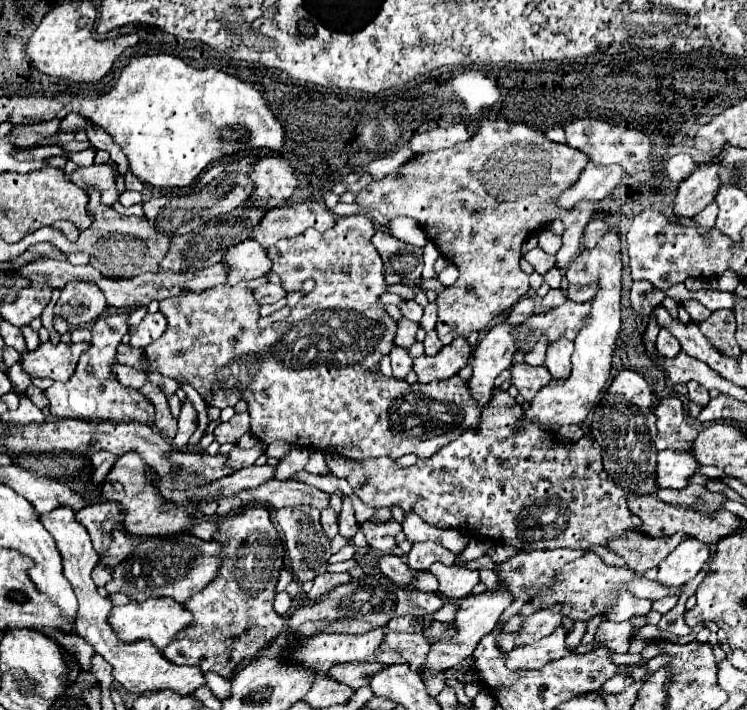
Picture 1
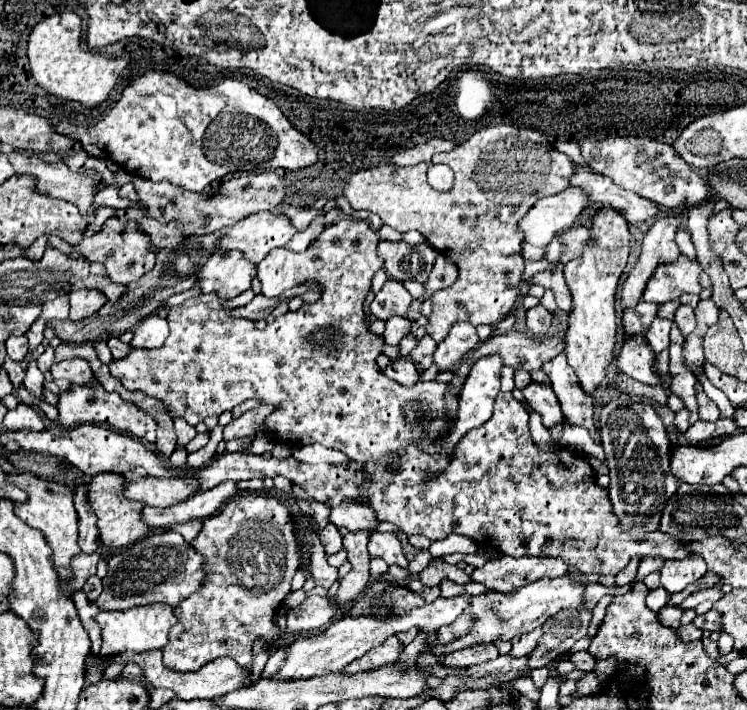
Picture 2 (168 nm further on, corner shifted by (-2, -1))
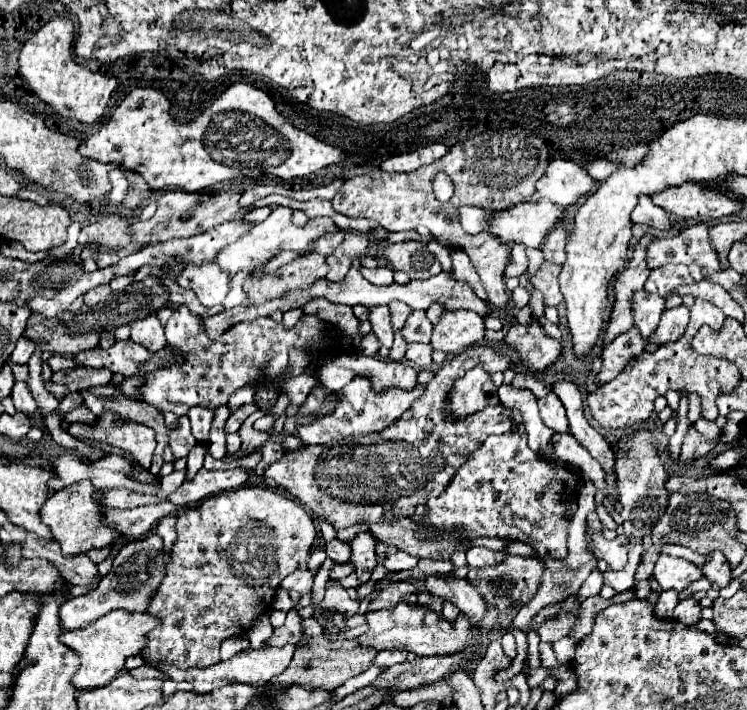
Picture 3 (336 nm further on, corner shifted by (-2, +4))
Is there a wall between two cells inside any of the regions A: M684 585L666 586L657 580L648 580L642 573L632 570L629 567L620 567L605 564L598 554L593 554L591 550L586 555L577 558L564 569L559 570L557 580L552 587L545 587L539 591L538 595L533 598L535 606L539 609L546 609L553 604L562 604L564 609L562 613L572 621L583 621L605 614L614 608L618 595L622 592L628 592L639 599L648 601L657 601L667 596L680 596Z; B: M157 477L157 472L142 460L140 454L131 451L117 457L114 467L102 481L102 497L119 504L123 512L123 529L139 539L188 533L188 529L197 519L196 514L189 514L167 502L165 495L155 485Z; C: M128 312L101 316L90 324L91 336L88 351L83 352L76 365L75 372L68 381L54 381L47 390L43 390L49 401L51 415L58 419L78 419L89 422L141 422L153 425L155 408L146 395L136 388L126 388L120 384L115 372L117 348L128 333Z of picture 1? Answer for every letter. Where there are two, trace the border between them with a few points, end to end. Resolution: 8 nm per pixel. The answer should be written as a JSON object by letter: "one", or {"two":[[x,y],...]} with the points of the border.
{"A":"one","B":"one","C":"one"}

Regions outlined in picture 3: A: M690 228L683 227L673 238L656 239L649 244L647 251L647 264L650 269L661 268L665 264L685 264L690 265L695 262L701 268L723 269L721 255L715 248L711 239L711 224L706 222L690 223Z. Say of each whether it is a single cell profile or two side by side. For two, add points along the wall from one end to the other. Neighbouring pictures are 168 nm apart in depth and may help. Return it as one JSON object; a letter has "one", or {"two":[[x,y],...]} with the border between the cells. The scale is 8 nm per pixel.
{"A":"one"}

